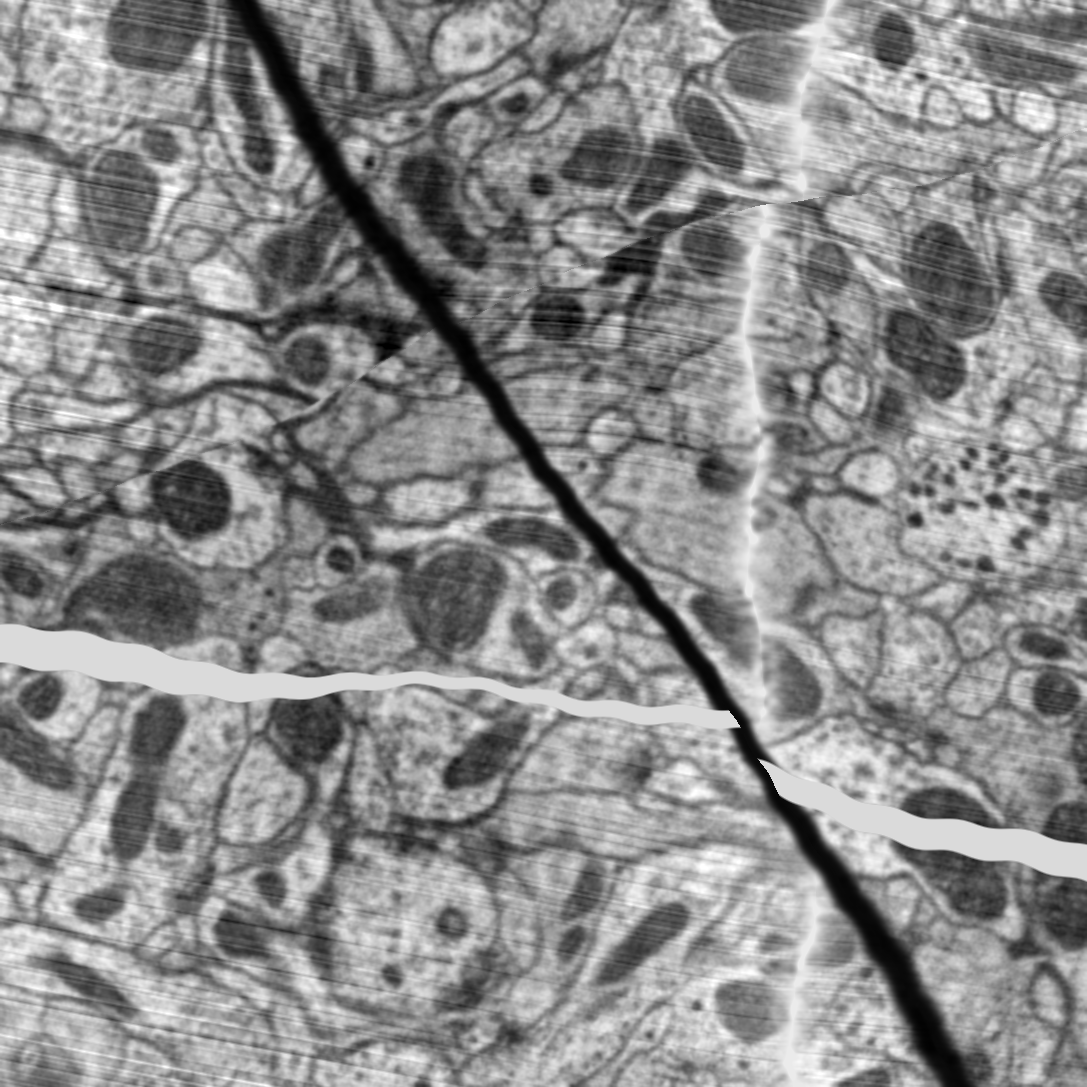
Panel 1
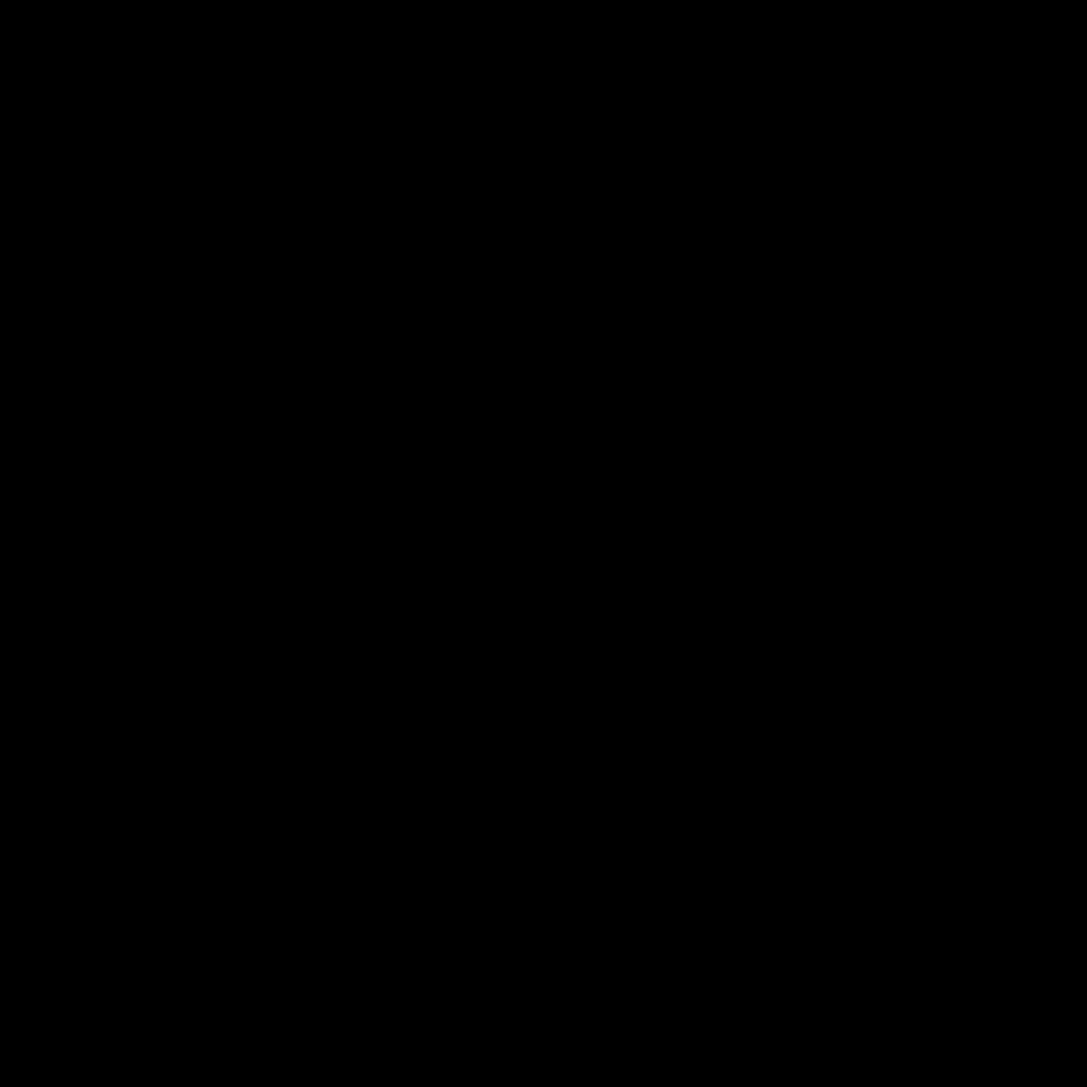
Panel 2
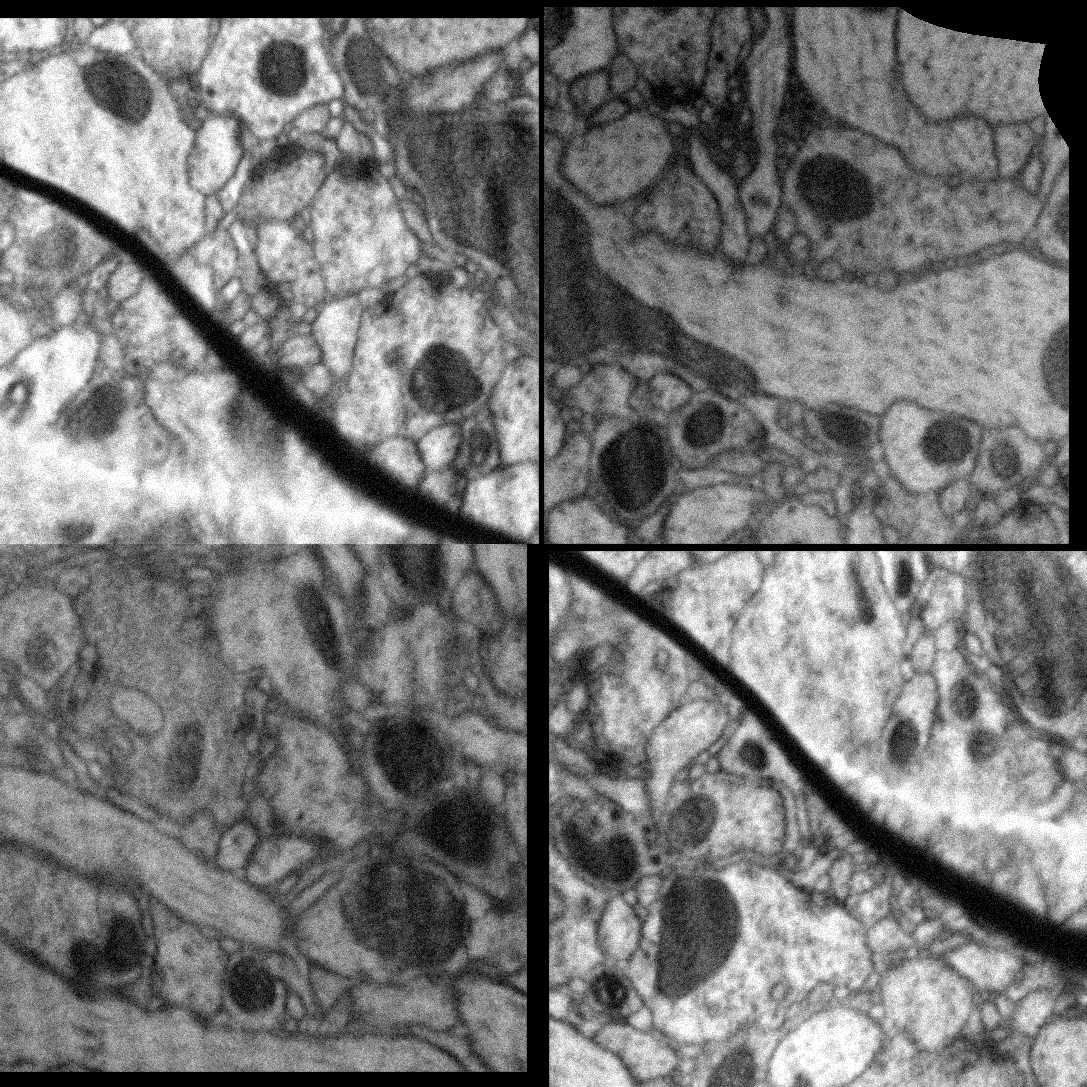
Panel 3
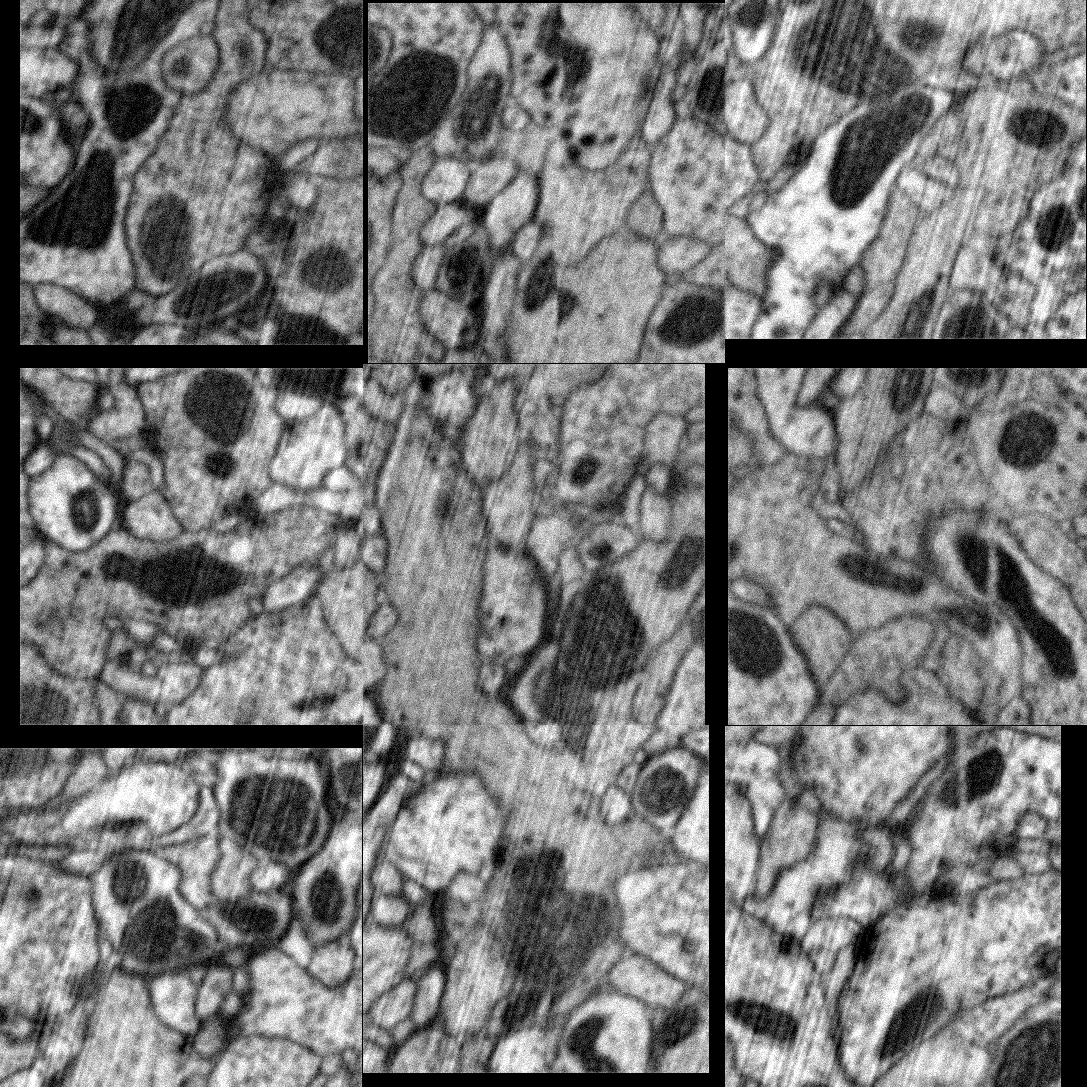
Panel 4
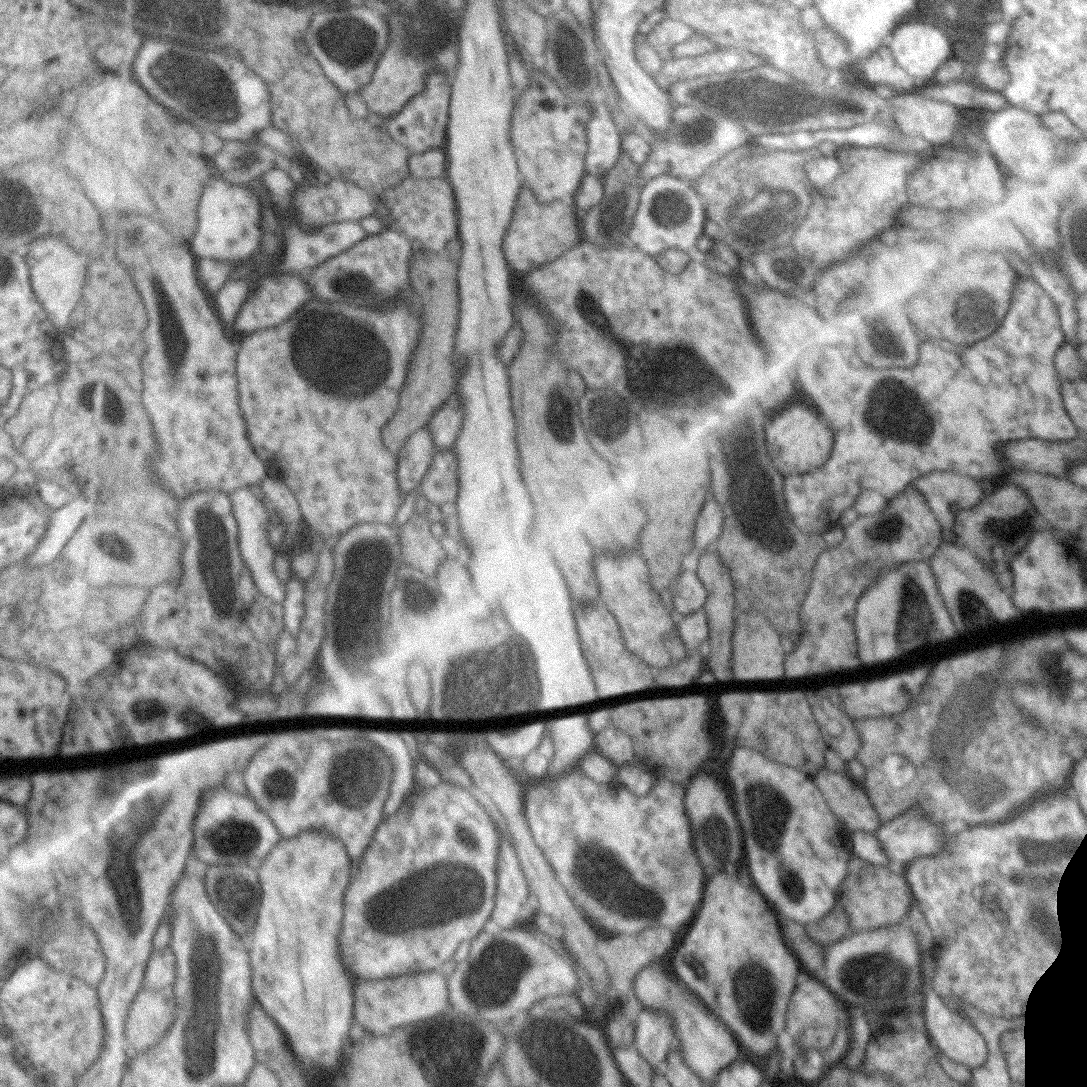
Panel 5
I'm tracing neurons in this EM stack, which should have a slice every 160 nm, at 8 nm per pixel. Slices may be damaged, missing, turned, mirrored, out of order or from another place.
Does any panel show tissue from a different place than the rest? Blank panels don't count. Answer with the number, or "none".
3

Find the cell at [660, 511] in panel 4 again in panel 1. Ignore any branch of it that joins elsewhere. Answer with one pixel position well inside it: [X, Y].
[593, 642]

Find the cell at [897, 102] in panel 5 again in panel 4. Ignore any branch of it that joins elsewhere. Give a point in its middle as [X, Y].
[189, 68]

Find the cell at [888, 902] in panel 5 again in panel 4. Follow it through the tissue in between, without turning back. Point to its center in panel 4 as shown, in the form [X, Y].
[196, 860]

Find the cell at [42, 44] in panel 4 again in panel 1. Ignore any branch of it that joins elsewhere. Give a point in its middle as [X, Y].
[942, 0]

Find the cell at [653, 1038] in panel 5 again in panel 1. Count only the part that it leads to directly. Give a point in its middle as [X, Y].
[138, 433]

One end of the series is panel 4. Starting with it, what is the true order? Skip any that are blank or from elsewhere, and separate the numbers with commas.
4, 1, 5

